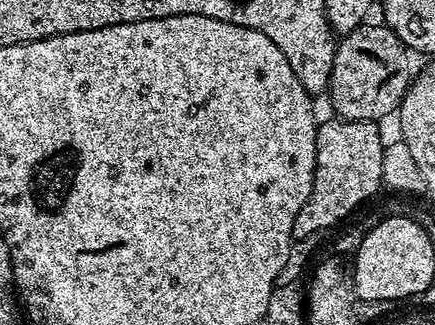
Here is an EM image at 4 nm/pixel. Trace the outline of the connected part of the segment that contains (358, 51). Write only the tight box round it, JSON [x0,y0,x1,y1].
[328,24,412,122]

